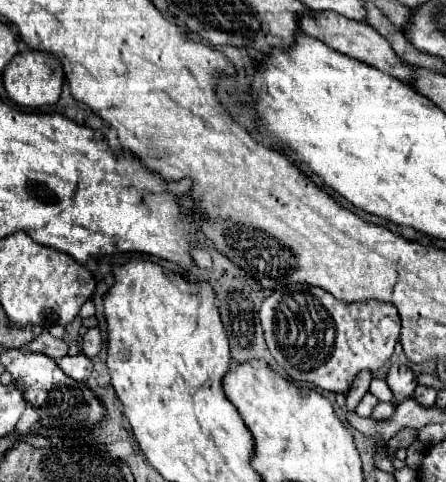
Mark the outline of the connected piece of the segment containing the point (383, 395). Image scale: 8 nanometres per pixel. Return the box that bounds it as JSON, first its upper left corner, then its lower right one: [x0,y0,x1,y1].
[368,377,392,403]

